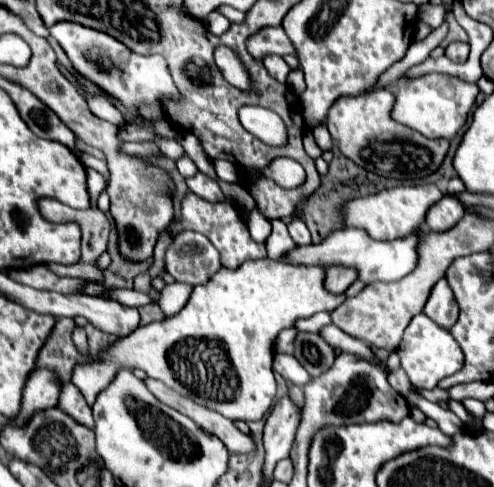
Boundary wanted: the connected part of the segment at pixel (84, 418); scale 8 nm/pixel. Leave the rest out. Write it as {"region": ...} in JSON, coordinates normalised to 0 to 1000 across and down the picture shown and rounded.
{"region":[[[130,786],[126,791],[126,807],[121,807],[121,823],[117,836],[126,844],[134,844],[142,856],[150,856],[158,869],[174,873],[174,877],[190,877],[190,860],[186,860],[186,844],[170,819],[170,811],[162,807],[162,799],[150,786]]]}

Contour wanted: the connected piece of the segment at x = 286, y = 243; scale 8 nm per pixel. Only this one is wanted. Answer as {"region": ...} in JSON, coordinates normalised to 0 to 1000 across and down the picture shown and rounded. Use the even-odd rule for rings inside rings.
{"region":[[[551,450],[551,478],[538,495],[538,511],[543,511],[543,528],[547,532],[567,532],[571,524],[579,524],[583,511],[591,511],[599,499],[591,495],[591,487],[583,483],[583,466],[575,454],[567,450]]]}

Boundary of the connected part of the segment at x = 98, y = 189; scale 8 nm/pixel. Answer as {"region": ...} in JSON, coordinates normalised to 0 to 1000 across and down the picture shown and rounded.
{"region":[[[174,347],[174,355],[178,355],[178,392],[186,400],[186,425],[194,425],[194,409],[215,388],[219,368],[206,355],[190,351],[190,347]]]}

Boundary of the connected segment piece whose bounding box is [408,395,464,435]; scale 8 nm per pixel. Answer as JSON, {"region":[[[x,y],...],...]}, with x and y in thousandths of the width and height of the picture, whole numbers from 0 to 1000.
{"region":[[[826,811],[826,823],[834,823],[846,840],[858,844],[862,856],[874,856],[883,869],[887,869],[887,881],[903,893],[923,893],[935,885],[939,869],[911,844],[911,840],[895,840],[891,832],[883,828],[870,828],[854,815],[838,815],[838,811]]]}

